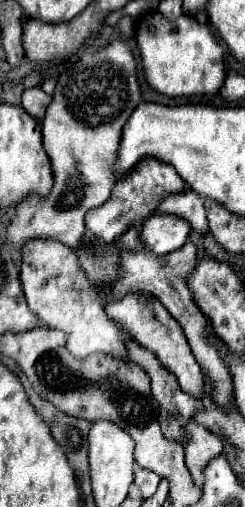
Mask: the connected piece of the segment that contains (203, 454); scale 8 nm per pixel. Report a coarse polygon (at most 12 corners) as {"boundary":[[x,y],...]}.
{"boundary":[[194,420],[185,428],[185,466],[201,488],[205,462],[221,454],[221,440]]}

